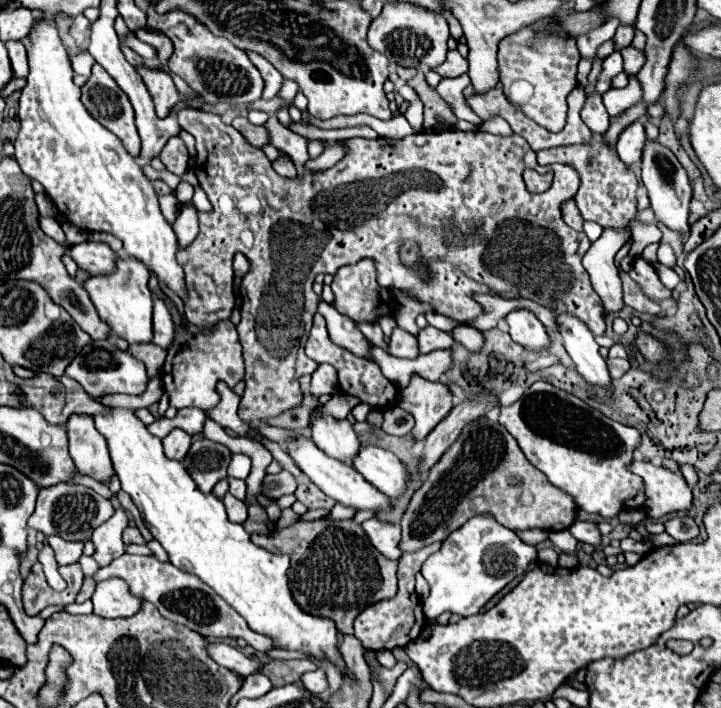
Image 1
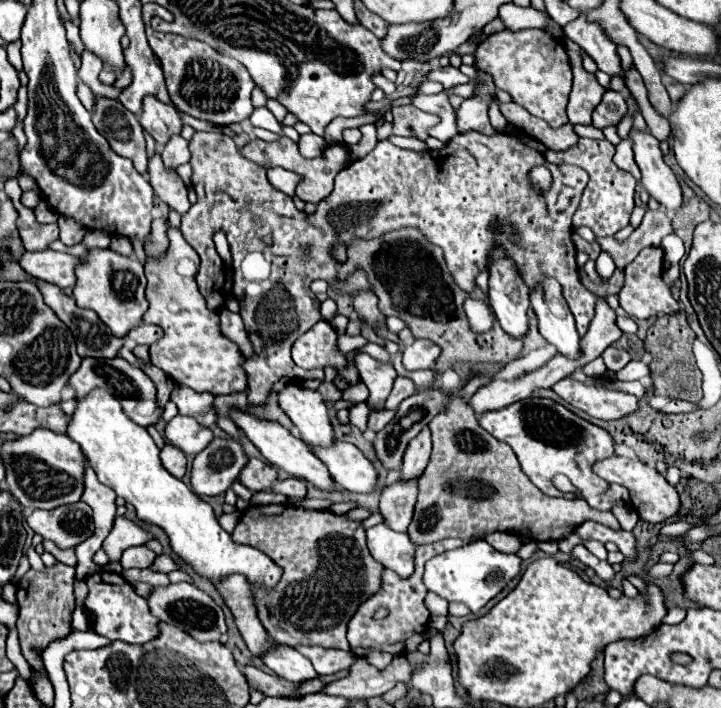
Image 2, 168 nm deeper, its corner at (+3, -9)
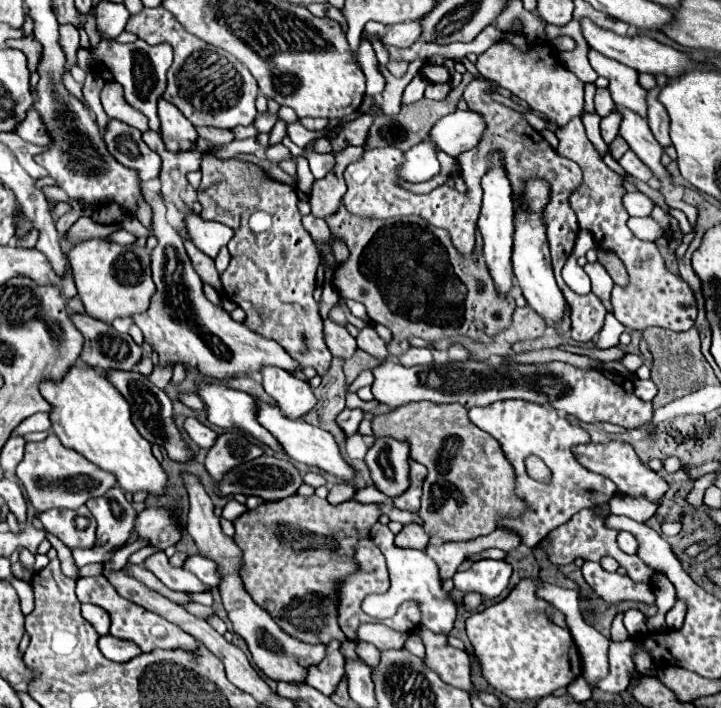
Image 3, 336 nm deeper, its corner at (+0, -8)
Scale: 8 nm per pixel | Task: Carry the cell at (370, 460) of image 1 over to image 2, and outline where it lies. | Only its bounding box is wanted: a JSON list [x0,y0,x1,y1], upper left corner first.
[311,442,377,494]

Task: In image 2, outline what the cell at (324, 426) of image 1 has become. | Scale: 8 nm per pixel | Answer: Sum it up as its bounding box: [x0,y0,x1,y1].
[279,384,335,448]

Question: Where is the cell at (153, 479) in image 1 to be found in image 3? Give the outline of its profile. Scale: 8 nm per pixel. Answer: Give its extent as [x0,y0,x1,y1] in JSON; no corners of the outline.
[40,363,166,495]

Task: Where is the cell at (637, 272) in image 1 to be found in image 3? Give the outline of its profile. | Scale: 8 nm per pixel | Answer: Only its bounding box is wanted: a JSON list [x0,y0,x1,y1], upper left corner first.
[556,117,698,331]

